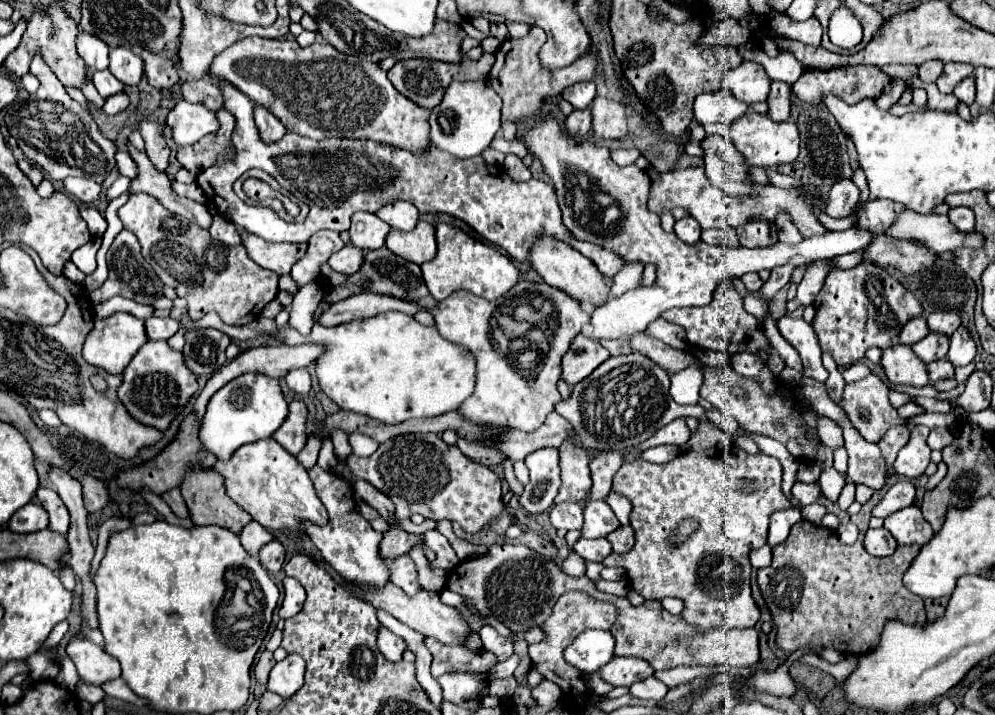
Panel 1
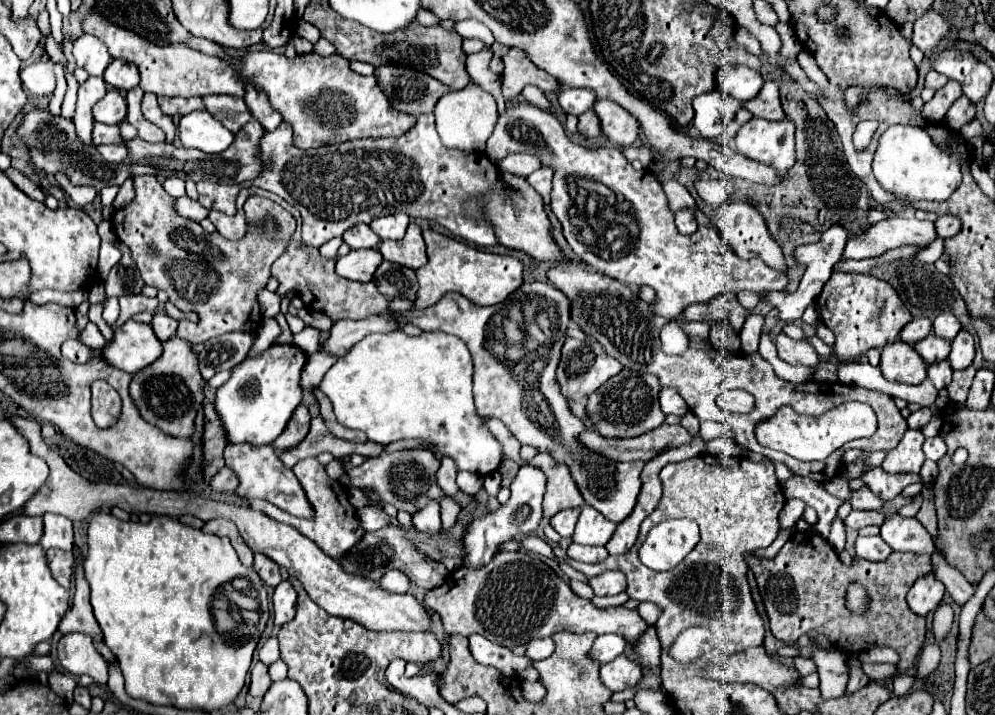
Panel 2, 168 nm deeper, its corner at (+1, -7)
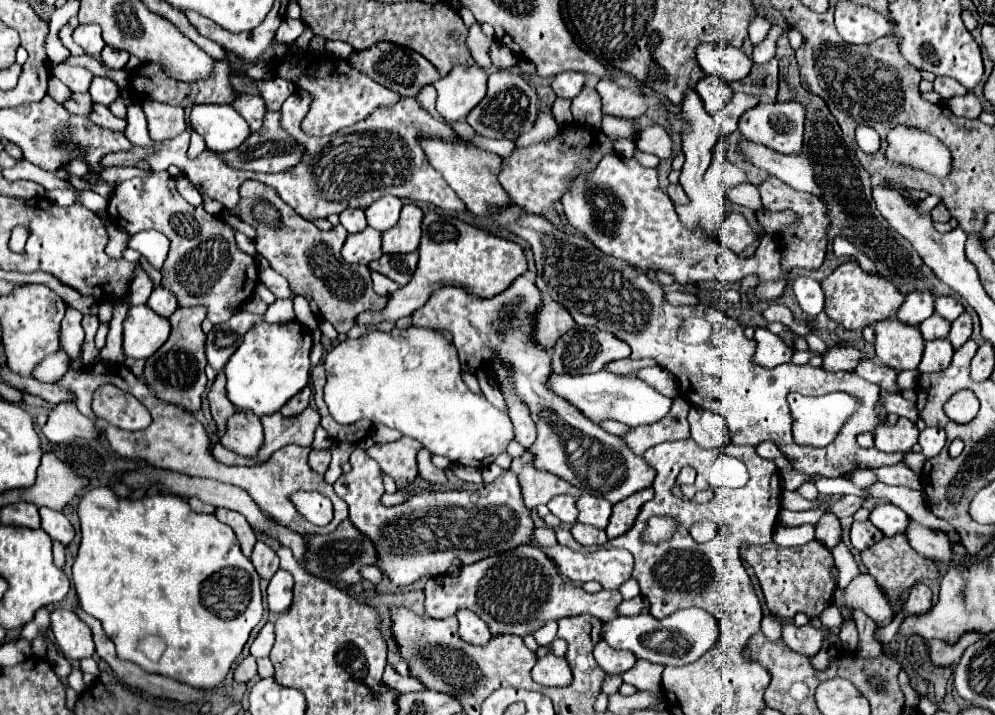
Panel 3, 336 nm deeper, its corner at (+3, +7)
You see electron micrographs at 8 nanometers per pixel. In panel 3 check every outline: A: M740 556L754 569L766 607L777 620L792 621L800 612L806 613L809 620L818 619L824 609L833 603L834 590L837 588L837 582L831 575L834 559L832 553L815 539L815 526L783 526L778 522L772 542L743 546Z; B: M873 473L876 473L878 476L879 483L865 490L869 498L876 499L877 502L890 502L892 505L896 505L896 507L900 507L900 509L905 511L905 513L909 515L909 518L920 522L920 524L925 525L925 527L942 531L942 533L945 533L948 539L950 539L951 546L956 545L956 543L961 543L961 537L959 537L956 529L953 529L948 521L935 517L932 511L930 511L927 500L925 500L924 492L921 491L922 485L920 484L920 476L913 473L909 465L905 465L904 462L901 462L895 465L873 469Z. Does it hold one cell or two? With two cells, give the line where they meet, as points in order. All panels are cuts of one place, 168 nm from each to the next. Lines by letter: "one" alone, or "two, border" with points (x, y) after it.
A: two, border (814, 538), (798, 546), (780, 546), (772, 540)
B: two, border (879, 482), (900, 486), (920, 490)

